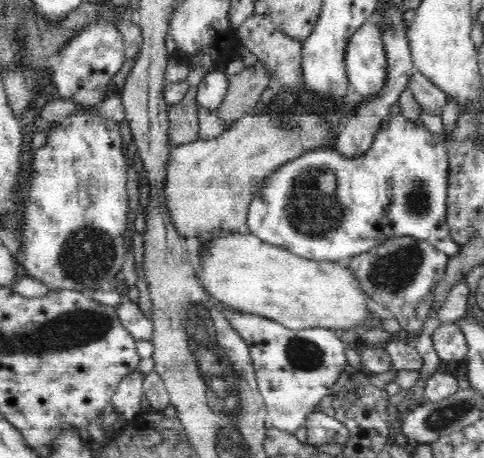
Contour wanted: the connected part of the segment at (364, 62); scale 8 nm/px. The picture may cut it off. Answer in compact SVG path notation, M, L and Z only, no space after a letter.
M372 20L364 22L362 28L348 43L347 70L348 81L352 84L357 96L375 99L384 90L384 83L388 82L388 56L383 46L383 34Z

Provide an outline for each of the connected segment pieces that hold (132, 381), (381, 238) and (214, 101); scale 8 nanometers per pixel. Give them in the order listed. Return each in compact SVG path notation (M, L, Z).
M140 371L126 376L119 382L116 393L112 396L111 404L113 410L119 413L127 422L138 418L139 412L142 411L141 402L144 399L142 392L143 375Z
M400 113L396 114L396 116L388 116L384 120L384 124L375 134L368 152L366 152L366 155L359 156L359 158L344 158L344 155L340 155L340 151L336 151L336 146L331 148L318 147L304 151L294 160L291 160L291 162L284 164L278 171L272 172L272 175L265 180L265 185L259 188L249 206L245 231L256 235L260 240L264 240L265 243L272 244L274 247L282 247L292 252L292 254L304 257L305 259L312 258L312 260L324 262L336 262L341 259L347 260L354 255L368 252L370 248L374 248L376 245L382 244L386 239L394 238L394 236L411 236L428 241L432 246L435 246L447 255L455 255L458 252L462 252L461 246L450 238L448 221L446 221L449 160L445 138L445 134L436 135L430 132L430 130L424 127L422 121L406 119L406 116Z
M222 70L206 74L206 78L197 86L197 104L200 110L208 114L217 114L228 93L229 76Z

